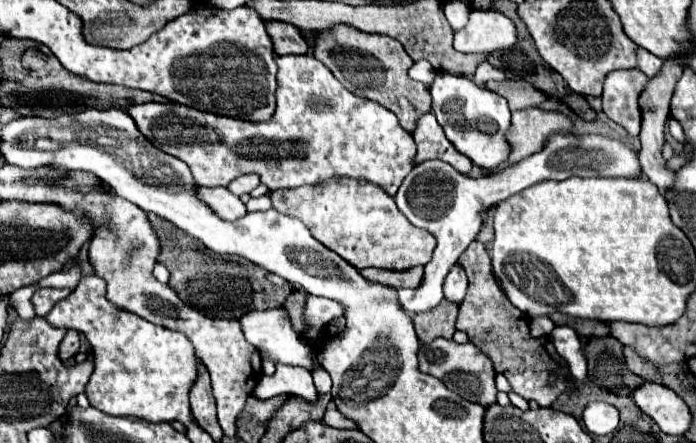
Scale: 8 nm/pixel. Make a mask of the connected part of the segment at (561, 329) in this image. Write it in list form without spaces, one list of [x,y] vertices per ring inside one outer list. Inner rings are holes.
[[[556,326],[550,332],[550,340],[556,346],[558,354],[568,362],[570,374],[580,382],[580,384],[588,384],[590,376],[588,376],[588,368],[586,368],[586,358],[582,354],[582,344],[578,334],[570,328],[570,326]]]

